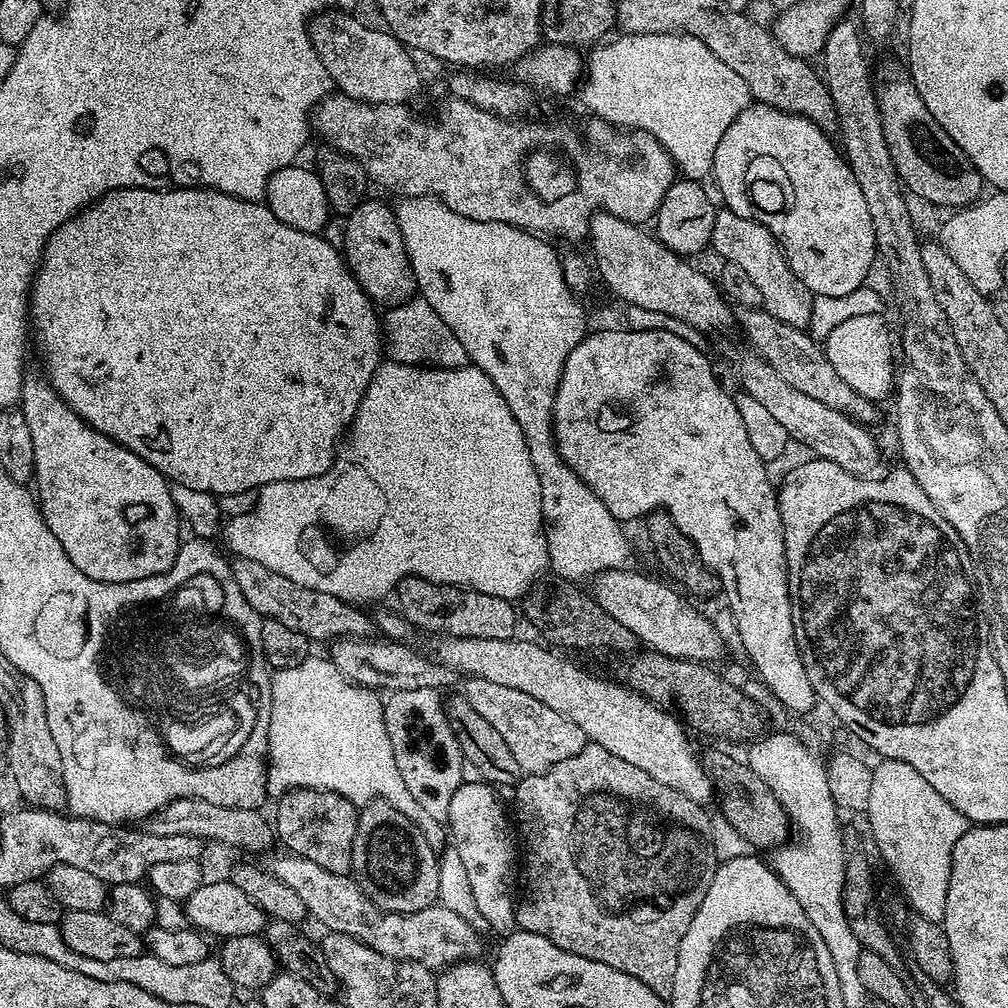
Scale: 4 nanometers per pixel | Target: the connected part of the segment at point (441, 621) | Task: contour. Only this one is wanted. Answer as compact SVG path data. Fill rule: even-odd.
M408 576L396 585L394 600L397 600L397 602L400 603L400 608L398 607L399 615L403 616L413 629L421 628L421 630L424 632L440 632L439 635L441 637L457 636L458 638L498 638L499 640L511 640L517 635L516 616L518 620L518 612L517 609L516 612L514 609L512 609L515 608L513 601L503 600L502 598L494 598L494 594L482 594L481 592L470 590L469 588L456 588L452 584L435 584L434 582L430 582L429 580L418 578L417 576Z

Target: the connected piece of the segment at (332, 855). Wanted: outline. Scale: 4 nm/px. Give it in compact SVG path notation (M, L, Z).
M294 788L275 801L274 832L287 851L310 862L318 862L334 874L352 871L352 847L356 833L357 805L337 792L322 792L318 788Z

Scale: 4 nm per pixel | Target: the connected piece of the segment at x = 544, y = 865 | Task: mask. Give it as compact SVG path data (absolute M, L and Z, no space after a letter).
M591 742L585 744L582 750L578 750L578 754L573 754L562 762L554 762L554 766L544 772L525 775L515 785L514 791L514 828L522 845L522 888L524 884L524 893L521 891L516 901L517 925L525 932L550 938L550 942L554 942L554 946L562 950L573 952L582 958L594 958L594 962L606 962L606 966L614 966L614 970L622 970L638 978L638 982L650 986L654 994L671 997L682 938L686 938L686 930L690 930L690 922L694 922L694 914L698 914L698 906L702 906L702 898L706 898L706 890L710 890L710 882L718 867L714 846L710 842L712 816L704 813L705 805L694 803L690 798L686 798L686 794L678 794L678 790L670 786L662 786L662 782L650 778L646 770L638 770L638 766L622 762L618 754L610 754L610 750L602 750L602 746Z

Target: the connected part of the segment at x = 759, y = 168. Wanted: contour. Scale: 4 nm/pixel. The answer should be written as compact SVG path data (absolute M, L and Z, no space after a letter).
M752 102L740 111L730 126L726 126L726 134L722 134L718 150L714 150L710 173L724 199L723 207L769 228L773 238L780 241L790 270L794 270L802 286L812 291L813 297L844 295L858 290L866 284L868 271L878 260L874 223L871 222L862 189L841 149L836 144L832 145L828 136L831 135L813 120L783 112L768 104Z

